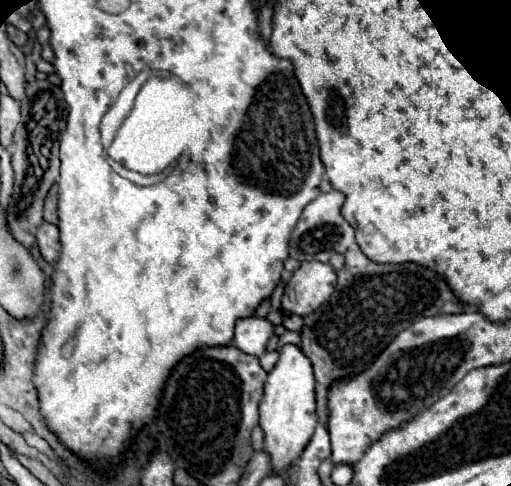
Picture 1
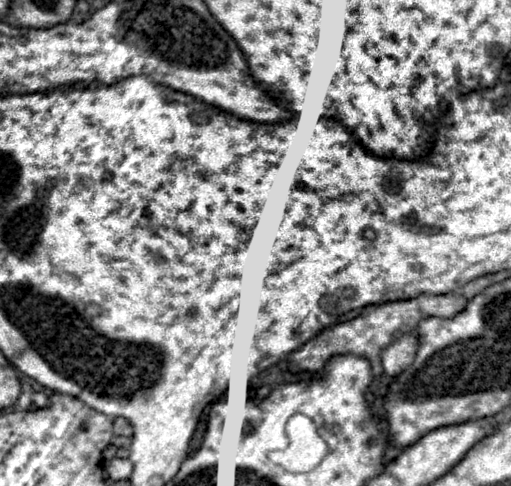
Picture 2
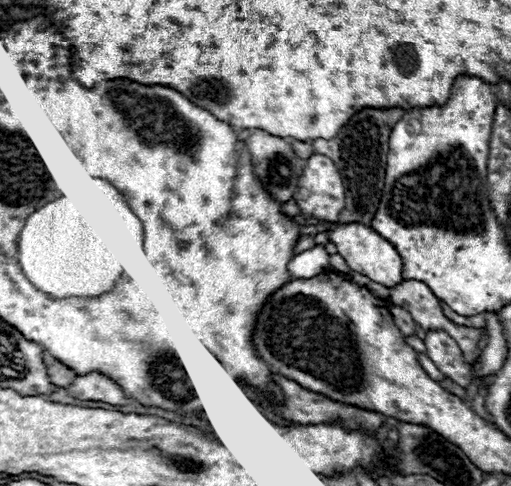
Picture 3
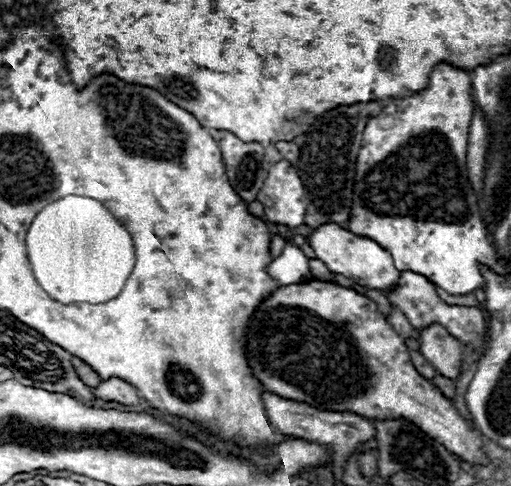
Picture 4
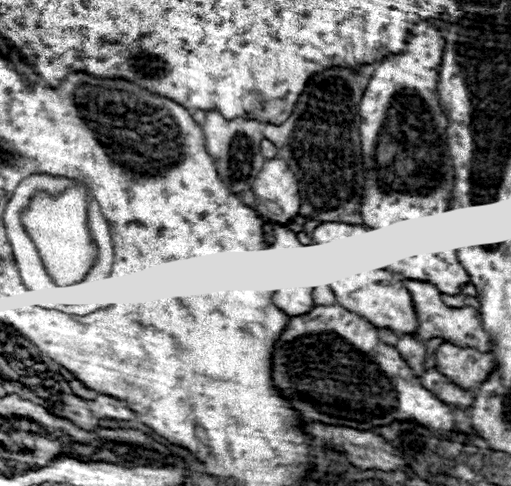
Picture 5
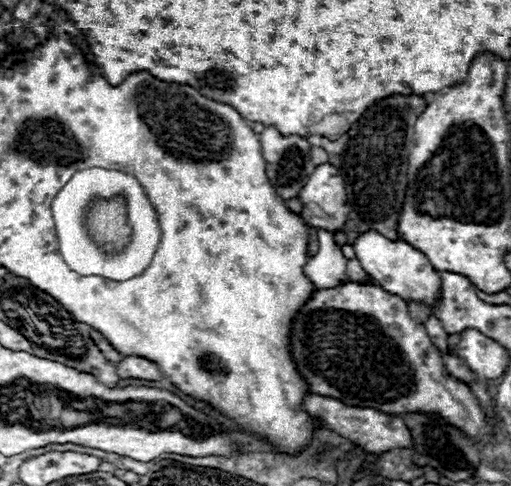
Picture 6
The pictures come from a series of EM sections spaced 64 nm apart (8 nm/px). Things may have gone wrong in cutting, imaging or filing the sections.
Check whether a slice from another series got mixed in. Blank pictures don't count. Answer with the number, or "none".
2

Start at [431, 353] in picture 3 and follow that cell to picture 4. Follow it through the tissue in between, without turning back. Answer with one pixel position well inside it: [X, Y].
[437, 345]

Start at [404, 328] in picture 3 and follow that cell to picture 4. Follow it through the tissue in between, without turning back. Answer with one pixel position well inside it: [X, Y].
[400, 323]

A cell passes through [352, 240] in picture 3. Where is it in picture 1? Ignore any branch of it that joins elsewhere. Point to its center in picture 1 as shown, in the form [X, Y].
[287, 418]

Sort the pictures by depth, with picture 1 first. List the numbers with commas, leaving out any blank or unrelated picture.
1, 5, 6, 4, 3

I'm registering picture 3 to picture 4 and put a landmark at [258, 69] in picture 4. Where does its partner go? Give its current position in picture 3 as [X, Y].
[280, 63]

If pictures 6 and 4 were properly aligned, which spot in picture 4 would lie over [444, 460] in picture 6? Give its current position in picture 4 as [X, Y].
[417, 461]

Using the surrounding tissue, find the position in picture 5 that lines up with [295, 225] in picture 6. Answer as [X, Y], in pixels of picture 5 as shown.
[246, 221]

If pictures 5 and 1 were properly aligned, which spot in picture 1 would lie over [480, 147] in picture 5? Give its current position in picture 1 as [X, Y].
[444, 440]

